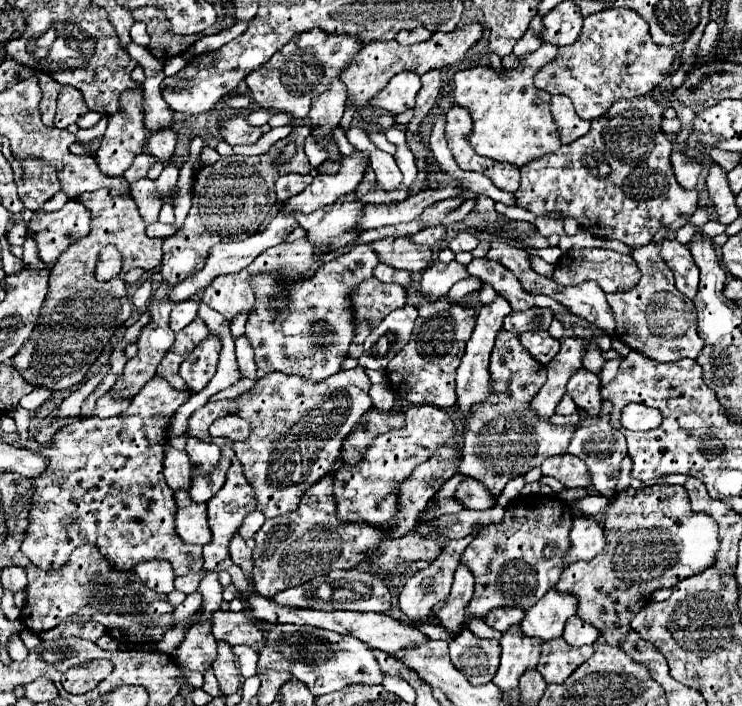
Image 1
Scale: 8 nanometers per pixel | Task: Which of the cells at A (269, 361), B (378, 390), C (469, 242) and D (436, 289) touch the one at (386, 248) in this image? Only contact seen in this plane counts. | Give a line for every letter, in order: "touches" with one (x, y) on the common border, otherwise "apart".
A: touches (376, 252)
B: apart
C: apart
D: touches (423, 269)

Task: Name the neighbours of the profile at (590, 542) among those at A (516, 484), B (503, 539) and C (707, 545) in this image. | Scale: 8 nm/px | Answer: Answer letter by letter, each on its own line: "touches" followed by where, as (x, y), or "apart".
A: apart
B: touches (569, 543)
C: touches (598, 554)

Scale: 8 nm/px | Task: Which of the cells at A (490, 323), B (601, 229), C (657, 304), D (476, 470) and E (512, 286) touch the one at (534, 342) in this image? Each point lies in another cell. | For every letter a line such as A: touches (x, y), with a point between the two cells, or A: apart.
A: apart
B: apart
C: apart
D: touches (529, 352)
E: apart

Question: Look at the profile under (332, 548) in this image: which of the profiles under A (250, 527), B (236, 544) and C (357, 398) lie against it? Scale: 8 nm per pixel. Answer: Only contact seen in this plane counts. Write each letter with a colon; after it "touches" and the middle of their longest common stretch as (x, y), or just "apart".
A: touches (260, 527)
B: touches (252, 566)
C: touches (300, 498)

